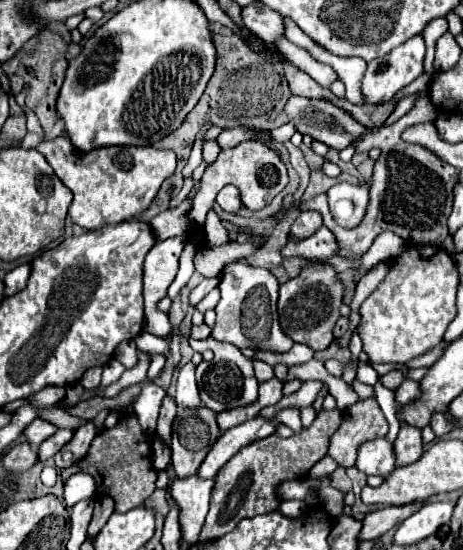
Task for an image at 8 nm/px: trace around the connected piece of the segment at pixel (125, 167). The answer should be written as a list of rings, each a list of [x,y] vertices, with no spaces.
[[[58,137],[54,141],[42,141],[36,149],[46,157],[60,181],[74,193],[76,203],[70,203],[68,215],[72,223],[86,231],[102,225],[118,225],[144,213],[164,179],[168,179],[176,169],[174,151],[154,147],[106,147],[82,155],[74,151],[68,137]]]

